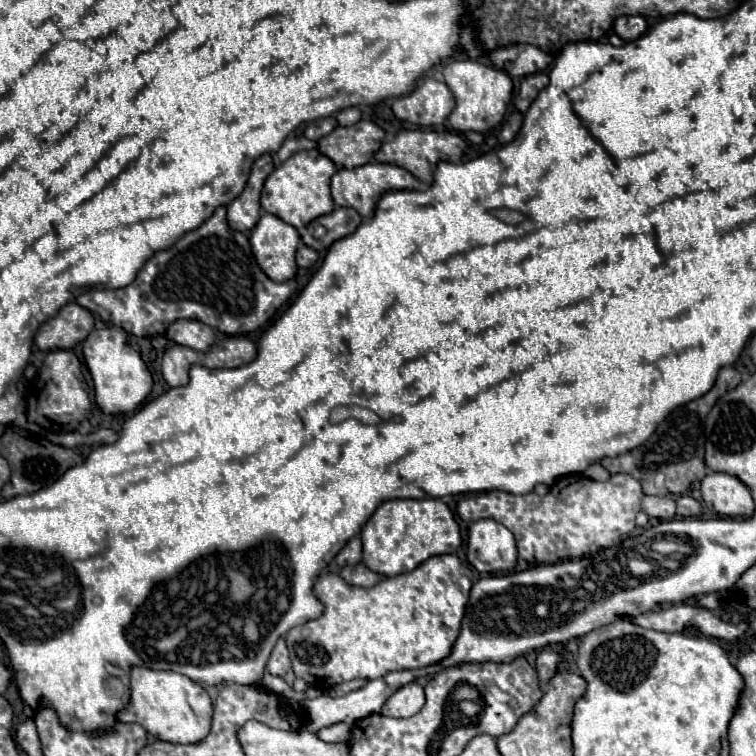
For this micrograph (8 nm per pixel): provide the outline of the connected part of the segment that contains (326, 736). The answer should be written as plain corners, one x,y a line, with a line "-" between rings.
337,723
337,725
321,729
317,737
325,743
345,743
349,739
349,727
345,723

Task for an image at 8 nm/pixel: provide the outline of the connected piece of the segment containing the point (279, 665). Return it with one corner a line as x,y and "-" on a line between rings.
281,637
271,653
271,659
267,663
267,671
271,675
279,675
283,677
287,671
291,669
291,661
289,661
289,651
287,651
287,645
285,645
285,639

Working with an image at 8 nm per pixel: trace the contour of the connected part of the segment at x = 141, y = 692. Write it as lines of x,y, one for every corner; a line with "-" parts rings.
131,667
131,701
115,717
119,721
139,723
151,735
171,743
197,743
211,727
211,697
193,679
173,671
155,671
147,667

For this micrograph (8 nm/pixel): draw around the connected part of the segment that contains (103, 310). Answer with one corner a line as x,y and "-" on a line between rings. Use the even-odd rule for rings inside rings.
217,207
217,211
201,227
185,233
173,247
157,251
145,263
145,267
139,271
137,279
131,285
123,289
89,289
81,293
81,299
77,297
75,301
91,313
97,313
105,323
113,321
113,325
123,327
135,337
163,335
167,327
177,319
197,319
227,335
245,335
263,327
277,313
277,309
293,295
295,289
295,279
275,283
259,269
251,253
249,239
243,233
233,231
225,221
225,207

